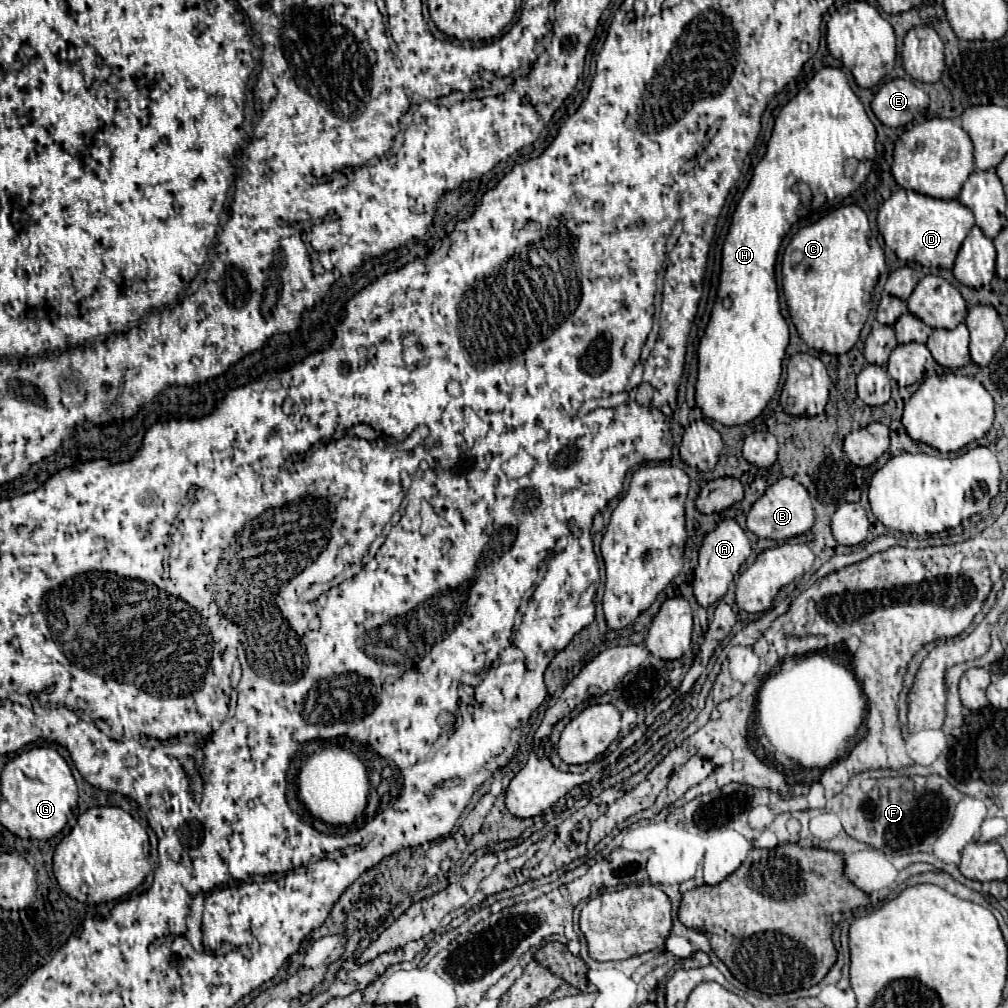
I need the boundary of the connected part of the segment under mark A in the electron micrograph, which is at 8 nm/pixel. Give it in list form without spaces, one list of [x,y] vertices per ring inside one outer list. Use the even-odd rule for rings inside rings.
[[[723,519],[713,531],[709,531],[699,547],[699,565],[695,567],[695,577],[693,577],[697,603],[703,607],[709,607],[719,599],[723,599],[729,583],[733,581],[735,573],[739,571],[739,567],[745,563],[749,555],[751,555],[749,539],[735,519]]]

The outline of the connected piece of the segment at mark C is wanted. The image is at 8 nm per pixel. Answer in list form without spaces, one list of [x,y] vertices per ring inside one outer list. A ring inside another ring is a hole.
[[[843,205],[821,217],[817,223],[801,227],[783,255],[783,293],[789,315],[807,347],[831,355],[847,353],[859,339],[859,333],[871,311],[871,293],[877,285],[879,273],[885,269],[885,255],[871,235],[867,215],[857,205]]]

